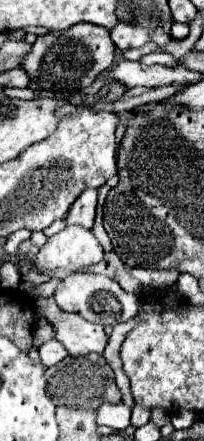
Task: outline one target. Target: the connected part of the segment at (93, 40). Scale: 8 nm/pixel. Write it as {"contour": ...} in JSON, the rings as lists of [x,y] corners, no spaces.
{"contour":[[[80,22],[64,32],[50,32],[46,36],[38,36],[32,50],[24,56],[24,64],[20,66],[30,76],[30,90],[42,96],[74,94],[90,86],[100,72],[110,68],[114,60],[114,50],[116,46],[106,28]]]}

